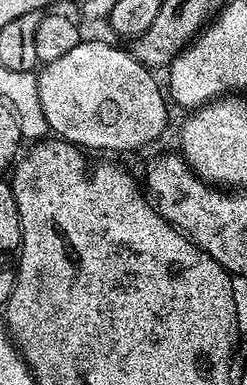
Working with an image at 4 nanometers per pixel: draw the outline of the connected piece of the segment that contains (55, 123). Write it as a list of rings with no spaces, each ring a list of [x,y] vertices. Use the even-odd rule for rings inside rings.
[[[81,40],[78,45],[71,47],[71,51],[67,51],[67,55],[63,55],[63,59],[44,62],[43,68],[37,73],[49,133],[54,138],[70,141],[82,151],[98,149],[101,155],[125,153],[128,149],[141,149],[151,144],[164,131],[170,109],[162,82],[160,85],[153,78],[153,73],[150,66],[140,65],[126,48],[123,50],[117,45],[108,45],[105,41]]]

